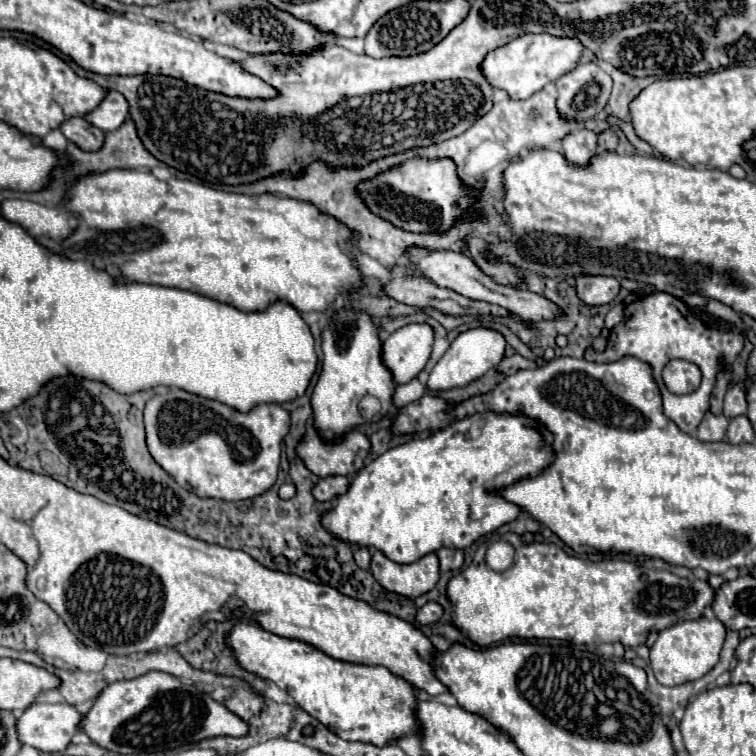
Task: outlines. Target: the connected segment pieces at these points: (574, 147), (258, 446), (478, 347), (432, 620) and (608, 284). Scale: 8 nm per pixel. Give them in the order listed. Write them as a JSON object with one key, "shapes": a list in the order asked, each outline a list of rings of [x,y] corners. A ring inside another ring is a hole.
{"shapes":[[[[580,130],[564,138],[566,160],[576,166],[588,166],[590,160],[598,154],[598,136],[590,130]]],[[[172,388],[162,396],[154,396],[146,402],[144,408],[146,424],[146,444],[152,458],[188,492],[194,492],[200,498],[216,498],[226,502],[248,500],[264,494],[278,476],[280,466],[280,444],[290,428],[288,412],[278,404],[262,404],[242,414],[222,402],[208,400],[180,388]]],[[[474,328],[468,332],[462,332],[448,348],[448,352],[442,356],[442,360],[434,366],[434,370],[428,376],[428,388],[430,390],[452,390],[462,388],[478,378],[482,378],[490,368],[498,366],[504,356],[506,340],[488,328]]],[[[428,602],[426,606],[422,606],[416,614],[416,622],[420,622],[422,626],[430,626],[436,624],[444,614],[444,608],[438,602]]],[[[578,276],[576,290],[578,298],[590,306],[608,304],[616,298],[620,282],[614,276]]]]}

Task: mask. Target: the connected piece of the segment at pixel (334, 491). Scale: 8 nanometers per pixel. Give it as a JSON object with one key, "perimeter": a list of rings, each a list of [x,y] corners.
{"perimeter":[[[330,476],[320,478],[320,482],[314,486],[314,498],[320,502],[330,502],[332,498],[338,498],[348,492],[350,480],[344,476]]]}

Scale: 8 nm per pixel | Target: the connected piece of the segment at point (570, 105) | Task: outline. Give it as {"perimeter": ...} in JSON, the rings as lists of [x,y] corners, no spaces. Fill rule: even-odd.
{"perimeter":[[[582,62],[576,70],[564,74],[556,82],[556,88],[556,108],[562,118],[586,122],[606,106],[612,90],[612,78],[596,62]]]}

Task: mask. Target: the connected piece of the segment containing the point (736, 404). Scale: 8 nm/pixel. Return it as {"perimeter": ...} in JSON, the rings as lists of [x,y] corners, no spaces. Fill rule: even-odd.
{"perimeter":[[[738,382],[738,384],[732,384],[730,390],[726,392],[724,416],[726,418],[736,418],[744,412],[746,412],[746,390],[744,390],[744,382]]]}

